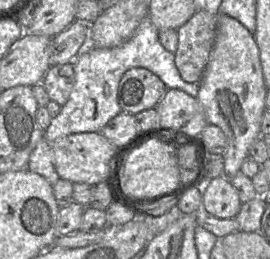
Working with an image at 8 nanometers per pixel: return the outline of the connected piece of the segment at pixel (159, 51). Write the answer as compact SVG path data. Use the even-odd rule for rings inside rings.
M148 16L125 43L114 48L87 46L83 49L72 62L75 79L70 97L44 131L44 138L53 143L71 134L100 132L111 119L122 112L118 103L118 86L124 73L132 68L145 68L157 75L168 89L179 89L197 98L199 84L188 83L181 78L175 64L175 54L162 46L158 32Z

